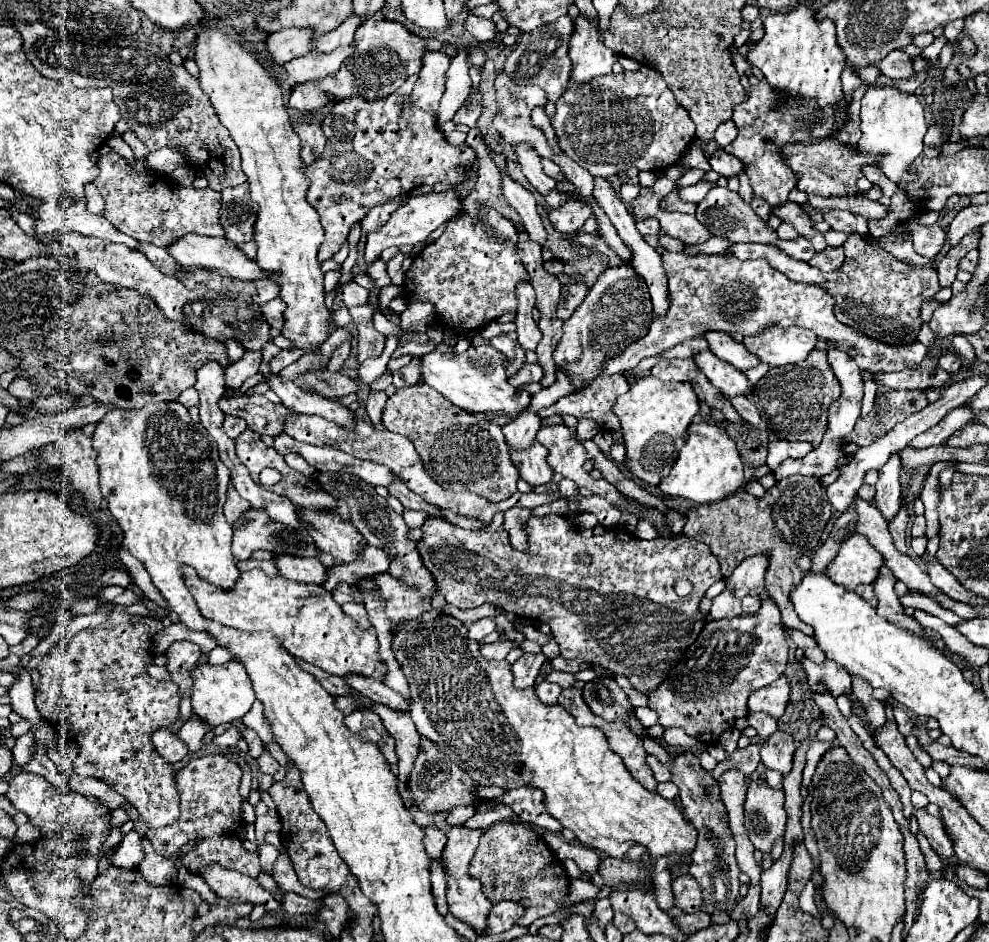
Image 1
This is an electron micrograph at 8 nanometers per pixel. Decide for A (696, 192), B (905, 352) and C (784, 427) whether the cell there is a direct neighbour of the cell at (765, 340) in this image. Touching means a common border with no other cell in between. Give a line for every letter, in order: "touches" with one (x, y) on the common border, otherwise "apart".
A: apart
B: touches (785, 327)
C: touches (795, 362)

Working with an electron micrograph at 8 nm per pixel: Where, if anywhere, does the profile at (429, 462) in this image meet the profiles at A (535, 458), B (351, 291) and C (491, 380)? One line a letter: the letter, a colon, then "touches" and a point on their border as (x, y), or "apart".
A: touches (514, 464)
B: apart
C: touches (450, 401)

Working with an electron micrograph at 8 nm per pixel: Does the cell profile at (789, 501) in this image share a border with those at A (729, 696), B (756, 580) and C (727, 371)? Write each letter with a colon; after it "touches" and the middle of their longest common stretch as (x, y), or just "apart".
A: touches (777, 607)
B: touches (764, 573)
C: apart

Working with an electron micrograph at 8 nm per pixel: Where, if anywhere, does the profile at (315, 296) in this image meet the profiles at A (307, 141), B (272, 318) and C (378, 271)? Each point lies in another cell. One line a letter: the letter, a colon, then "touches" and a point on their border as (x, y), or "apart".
A: touches (300, 146)
B: touches (283, 311)
C: apart

